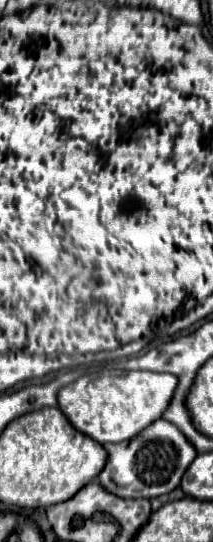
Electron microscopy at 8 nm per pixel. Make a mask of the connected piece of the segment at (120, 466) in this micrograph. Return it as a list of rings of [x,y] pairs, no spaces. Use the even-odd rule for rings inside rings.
[[[163,418],[157,420],[157,424],[149,424],[149,428],[145,428],[145,432],[141,432],[141,436],[135,436],[133,440],[127,440],[121,444],[103,444],[103,446],[107,450],[107,464],[101,470],[101,474],[97,476],[97,482],[107,492],[121,496],[121,498],[155,498],[161,494],[169,494],[173,488],[179,486],[185,470],[197,456],[195,448],[185,440],[185,436],[179,432],[179,428],[175,428],[171,422],[167,422]]]

